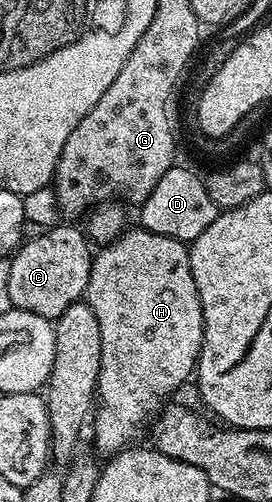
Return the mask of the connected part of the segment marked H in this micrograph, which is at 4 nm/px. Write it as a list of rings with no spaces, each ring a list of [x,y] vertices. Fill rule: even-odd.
[[[144,228],[126,229],[114,242],[102,245],[94,253],[91,264],[91,276],[87,280],[84,301],[89,303],[91,312],[95,312],[95,320],[99,320],[99,336],[103,340],[101,349],[101,367],[99,368],[99,380],[97,381],[97,396],[95,399],[95,413],[91,418],[91,430],[93,426],[93,442],[97,445],[98,455],[112,456],[120,450],[132,447],[133,442],[141,433],[150,429],[151,423],[161,413],[162,404],[168,403],[169,398],[185,381],[194,377],[197,369],[197,358],[201,354],[203,344],[203,308],[199,304],[199,292],[195,288],[195,276],[191,276],[191,260],[189,259],[189,246],[186,243],[175,240],[171,236],[159,236],[155,232]]]

